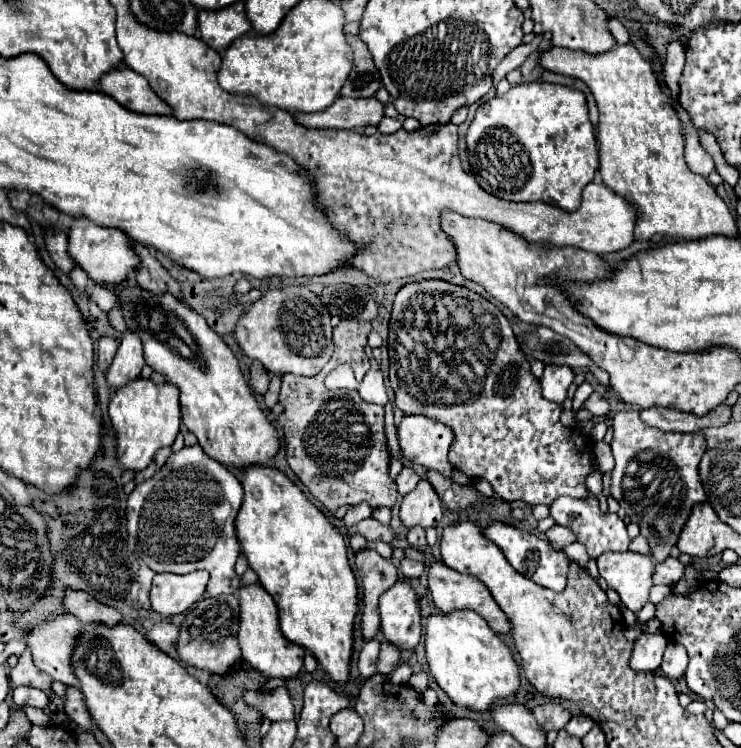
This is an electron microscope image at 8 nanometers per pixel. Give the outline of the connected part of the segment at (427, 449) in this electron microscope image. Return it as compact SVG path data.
M404 416L396 428L396 436L402 456L408 462L436 470L446 478L452 476L452 466L448 462L450 428L426 416Z

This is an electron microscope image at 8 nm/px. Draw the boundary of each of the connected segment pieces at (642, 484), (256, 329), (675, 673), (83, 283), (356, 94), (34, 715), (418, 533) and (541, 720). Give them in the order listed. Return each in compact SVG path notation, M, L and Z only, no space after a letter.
M638 410L616 412L612 428L614 438L610 446L616 466L612 470L610 494L620 502L626 516L640 526L640 534L648 538L652 558L662 562L670 556L690 508L706 500L698 480L698 464L706 448L704 436L702 432L662 432L654 426L646 426Z
M286 286L268 290L258 302L244 312L234 330L242 352L258 360L272 374L318 374L332 356L332 326L330 314L322 308L318 296L304 286Z
M668 642L668 648L664 652L664 660L662 660L662 674L670 680L678 680L684 676L684 670L688 666L688 656L686 650L682 650L678 644Z
M76 268L74 272L72 272L72 282L76 284L76 288L78 288L78 292L80 294L84 294L86 292L86 286L88 286L88 282L90 282L90 278L88 278L88 274L82 270L82 268Z
M348 34L348 44L354 50L354 66L352 66L352 72L346 78L340 94L352 96L352 98L370 98L382 86L378 68L374 66L374 60L372 60L366 44L358 36Z
M22 706L20 710L22 710L22 712L26 712L26 716L28 716L28 720L30 720L32 724L42 724L42 726L48 726L48 724L50 724L48 714L44 714L44 710L40 710L40 708Z
M412 528L408 530L408 542L418 548L418 550L426 550L428 548L428 542L426 542L426 534L422 528Z
M548 702L548 704L542 704L542 706L536 706L532 710L532 714L536 716L536 722L538 726L544 730L544 732L550 732L550 730L562 730L566 726L566 722L572 718L570 710L564 708L562 704L558 702Z

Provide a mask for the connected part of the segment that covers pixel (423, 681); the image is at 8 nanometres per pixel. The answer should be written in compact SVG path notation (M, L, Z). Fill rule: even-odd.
M418 672L418 674L412 674L410 680L408 680L408 686L416 692L424 692L428 688L428 676L424 672Z

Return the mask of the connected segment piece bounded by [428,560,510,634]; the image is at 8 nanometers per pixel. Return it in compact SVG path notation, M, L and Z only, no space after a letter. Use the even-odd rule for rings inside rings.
M432 560L428 566L428 590L440 612L452 612L456 608L470 608L470 610L478 612L496 634L506 634L510 628L506 614L496 606L490 590L476 576L460 574L458 570L448 568L442 560Z

